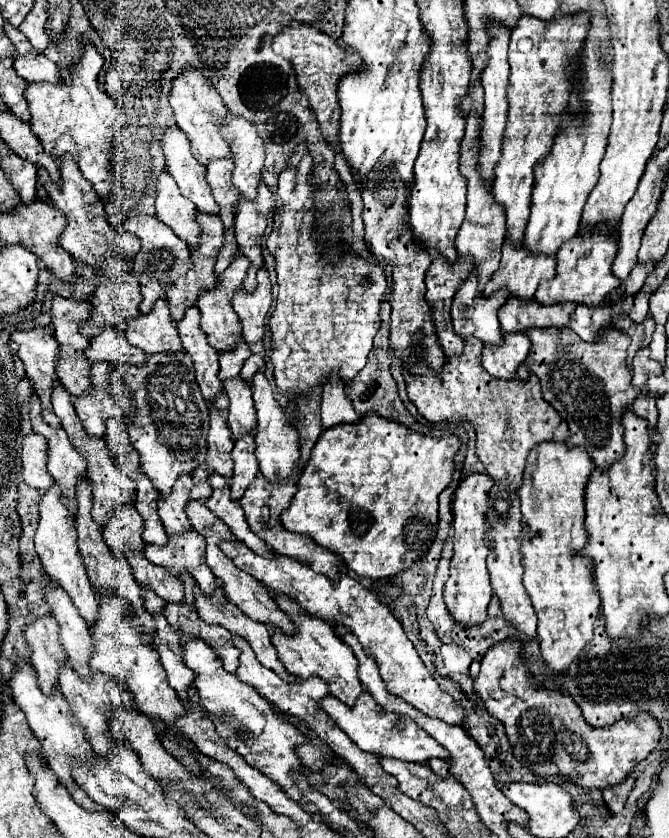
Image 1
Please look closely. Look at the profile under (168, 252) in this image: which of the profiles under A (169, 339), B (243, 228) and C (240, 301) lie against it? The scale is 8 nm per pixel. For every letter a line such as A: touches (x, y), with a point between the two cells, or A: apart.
A: touches (152, 305)
B: apart
C: apart

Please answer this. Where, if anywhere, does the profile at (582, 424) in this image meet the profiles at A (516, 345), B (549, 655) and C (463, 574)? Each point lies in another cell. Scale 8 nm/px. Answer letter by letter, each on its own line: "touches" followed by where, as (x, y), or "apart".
A: touches (531, 347)
B: touches (584, 450)
C: apart

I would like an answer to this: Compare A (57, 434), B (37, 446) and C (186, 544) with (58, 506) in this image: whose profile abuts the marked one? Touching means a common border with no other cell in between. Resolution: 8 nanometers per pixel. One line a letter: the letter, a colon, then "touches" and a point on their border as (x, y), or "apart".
A: touches (62, 498)
B: touches (48, 486)
C: apart

